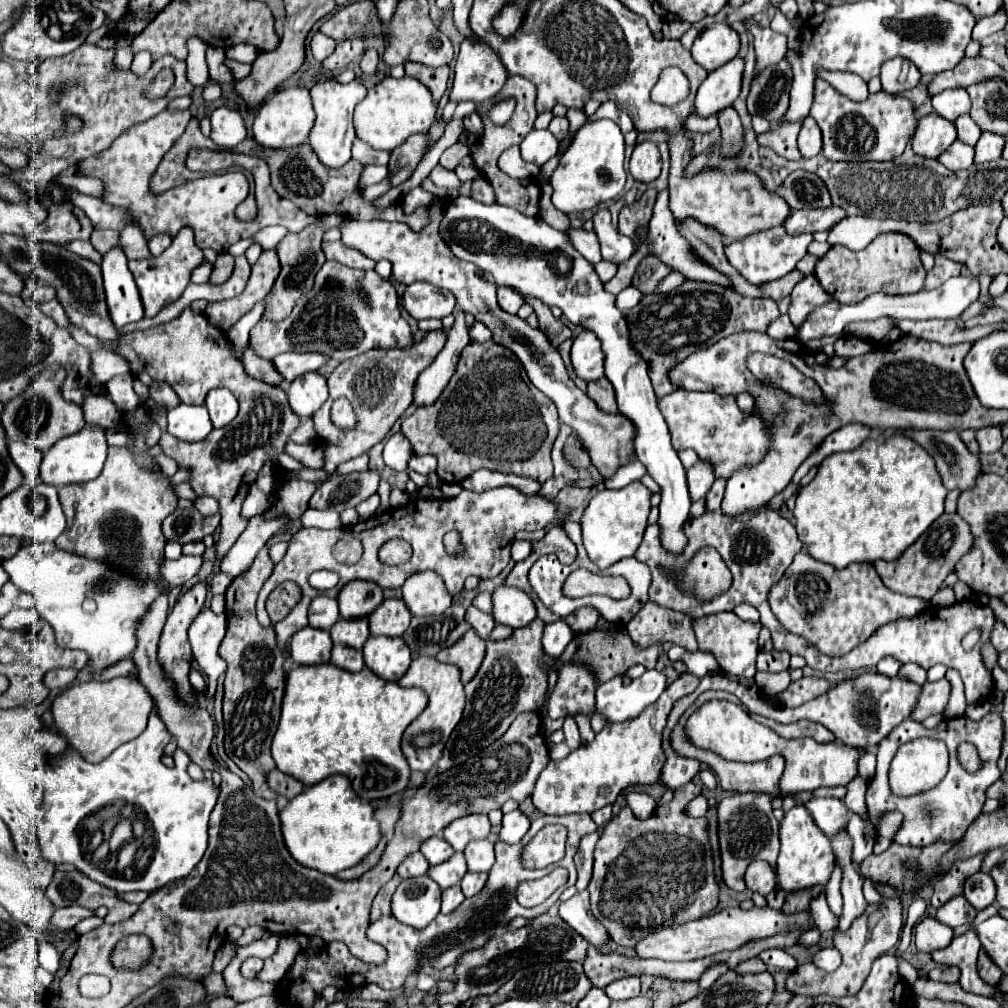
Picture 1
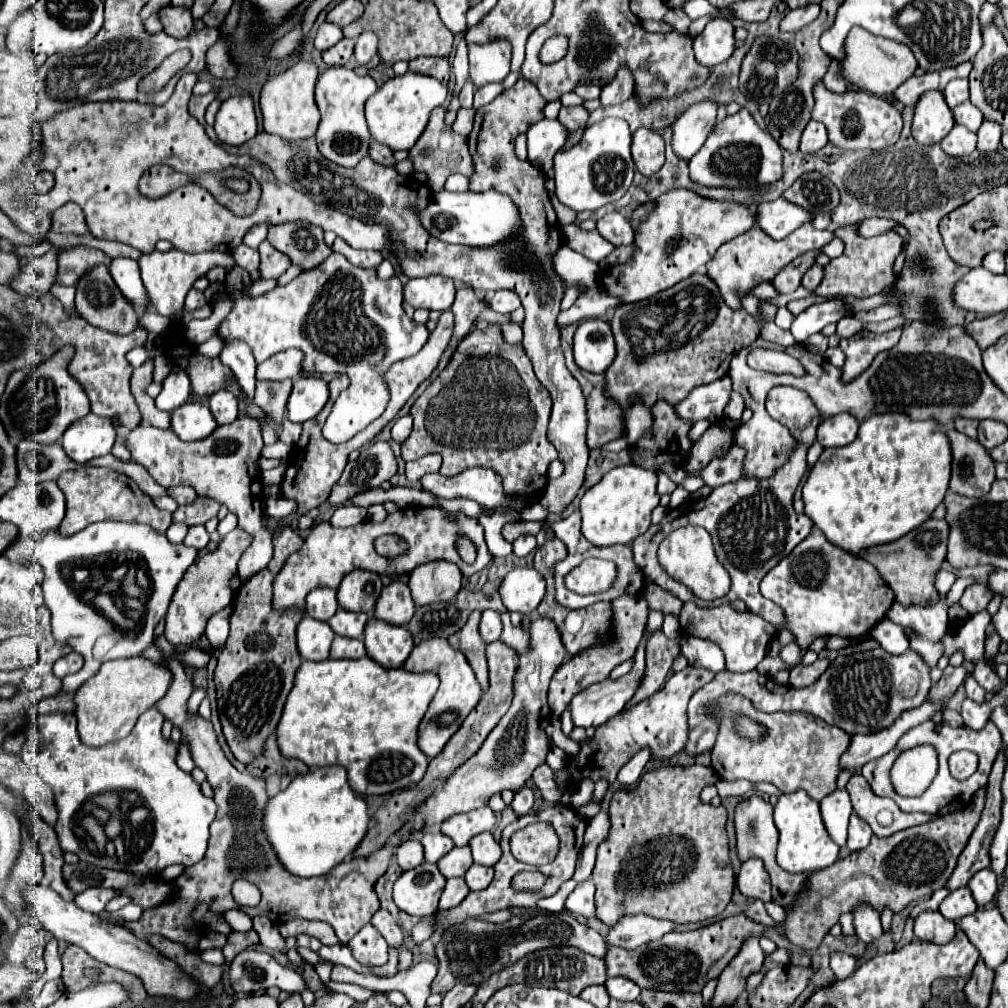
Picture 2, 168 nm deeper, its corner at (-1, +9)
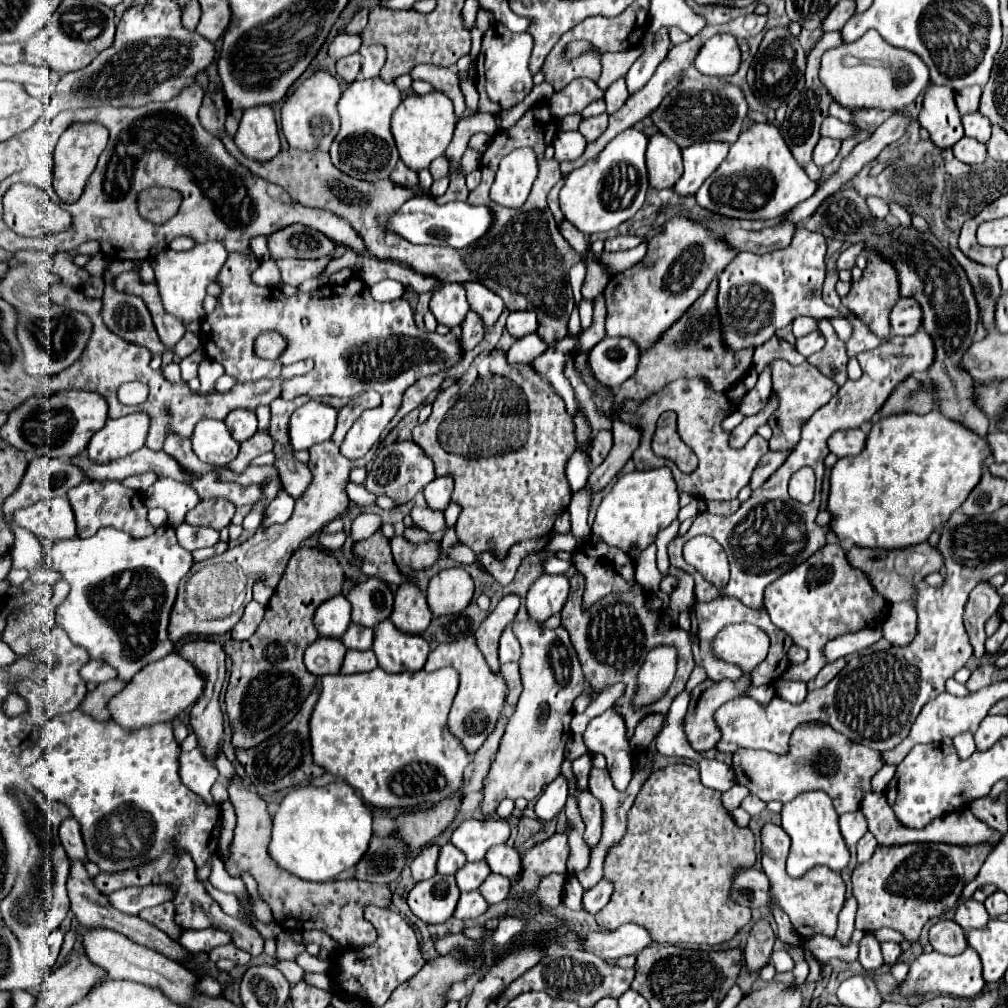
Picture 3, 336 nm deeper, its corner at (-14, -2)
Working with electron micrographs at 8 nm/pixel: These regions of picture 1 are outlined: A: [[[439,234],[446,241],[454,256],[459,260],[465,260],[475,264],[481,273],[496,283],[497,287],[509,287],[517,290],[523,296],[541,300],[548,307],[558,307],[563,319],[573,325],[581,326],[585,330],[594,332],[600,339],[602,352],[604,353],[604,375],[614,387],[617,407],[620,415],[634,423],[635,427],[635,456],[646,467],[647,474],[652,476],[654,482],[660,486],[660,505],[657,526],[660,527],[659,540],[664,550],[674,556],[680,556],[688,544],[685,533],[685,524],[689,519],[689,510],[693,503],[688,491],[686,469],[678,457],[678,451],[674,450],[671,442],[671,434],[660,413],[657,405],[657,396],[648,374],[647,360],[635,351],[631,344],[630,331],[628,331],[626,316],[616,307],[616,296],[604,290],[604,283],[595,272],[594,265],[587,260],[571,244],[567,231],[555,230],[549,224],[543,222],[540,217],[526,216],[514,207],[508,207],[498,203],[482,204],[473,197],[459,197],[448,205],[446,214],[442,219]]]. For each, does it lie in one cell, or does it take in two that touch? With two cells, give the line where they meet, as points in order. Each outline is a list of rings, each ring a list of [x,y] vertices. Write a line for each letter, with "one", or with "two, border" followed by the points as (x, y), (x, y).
A: one

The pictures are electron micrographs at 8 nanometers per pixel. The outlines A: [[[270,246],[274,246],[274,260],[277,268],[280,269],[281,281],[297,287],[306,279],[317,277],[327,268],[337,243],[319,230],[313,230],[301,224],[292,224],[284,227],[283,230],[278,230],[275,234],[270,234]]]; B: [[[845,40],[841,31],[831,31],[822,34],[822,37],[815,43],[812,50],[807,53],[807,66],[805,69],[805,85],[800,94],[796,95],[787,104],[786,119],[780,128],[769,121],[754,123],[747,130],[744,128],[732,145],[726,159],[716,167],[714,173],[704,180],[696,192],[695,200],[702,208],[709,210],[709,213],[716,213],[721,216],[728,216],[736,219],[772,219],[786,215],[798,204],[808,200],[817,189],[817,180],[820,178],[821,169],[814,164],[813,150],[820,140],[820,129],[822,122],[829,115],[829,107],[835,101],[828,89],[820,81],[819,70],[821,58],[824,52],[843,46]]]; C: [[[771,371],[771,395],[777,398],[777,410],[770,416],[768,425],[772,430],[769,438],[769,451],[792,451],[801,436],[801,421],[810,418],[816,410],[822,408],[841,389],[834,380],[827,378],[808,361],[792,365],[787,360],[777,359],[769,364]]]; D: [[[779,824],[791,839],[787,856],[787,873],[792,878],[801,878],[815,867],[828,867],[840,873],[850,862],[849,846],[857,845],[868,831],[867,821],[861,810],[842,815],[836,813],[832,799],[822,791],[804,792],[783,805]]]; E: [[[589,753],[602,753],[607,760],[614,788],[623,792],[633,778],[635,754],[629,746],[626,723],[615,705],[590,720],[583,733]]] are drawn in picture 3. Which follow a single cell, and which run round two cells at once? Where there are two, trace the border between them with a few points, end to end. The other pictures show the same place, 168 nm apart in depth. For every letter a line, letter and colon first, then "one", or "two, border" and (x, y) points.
A: two, border (330, 255), (324, 255), (316, 259), (281, 258), (275, 260)
B: two, border (779, 128), (781, 137), (793, 158), (803, 171), (815, 181)
C: one
D: two, border (839, 815), (838, 828), (848, 846)
E: one

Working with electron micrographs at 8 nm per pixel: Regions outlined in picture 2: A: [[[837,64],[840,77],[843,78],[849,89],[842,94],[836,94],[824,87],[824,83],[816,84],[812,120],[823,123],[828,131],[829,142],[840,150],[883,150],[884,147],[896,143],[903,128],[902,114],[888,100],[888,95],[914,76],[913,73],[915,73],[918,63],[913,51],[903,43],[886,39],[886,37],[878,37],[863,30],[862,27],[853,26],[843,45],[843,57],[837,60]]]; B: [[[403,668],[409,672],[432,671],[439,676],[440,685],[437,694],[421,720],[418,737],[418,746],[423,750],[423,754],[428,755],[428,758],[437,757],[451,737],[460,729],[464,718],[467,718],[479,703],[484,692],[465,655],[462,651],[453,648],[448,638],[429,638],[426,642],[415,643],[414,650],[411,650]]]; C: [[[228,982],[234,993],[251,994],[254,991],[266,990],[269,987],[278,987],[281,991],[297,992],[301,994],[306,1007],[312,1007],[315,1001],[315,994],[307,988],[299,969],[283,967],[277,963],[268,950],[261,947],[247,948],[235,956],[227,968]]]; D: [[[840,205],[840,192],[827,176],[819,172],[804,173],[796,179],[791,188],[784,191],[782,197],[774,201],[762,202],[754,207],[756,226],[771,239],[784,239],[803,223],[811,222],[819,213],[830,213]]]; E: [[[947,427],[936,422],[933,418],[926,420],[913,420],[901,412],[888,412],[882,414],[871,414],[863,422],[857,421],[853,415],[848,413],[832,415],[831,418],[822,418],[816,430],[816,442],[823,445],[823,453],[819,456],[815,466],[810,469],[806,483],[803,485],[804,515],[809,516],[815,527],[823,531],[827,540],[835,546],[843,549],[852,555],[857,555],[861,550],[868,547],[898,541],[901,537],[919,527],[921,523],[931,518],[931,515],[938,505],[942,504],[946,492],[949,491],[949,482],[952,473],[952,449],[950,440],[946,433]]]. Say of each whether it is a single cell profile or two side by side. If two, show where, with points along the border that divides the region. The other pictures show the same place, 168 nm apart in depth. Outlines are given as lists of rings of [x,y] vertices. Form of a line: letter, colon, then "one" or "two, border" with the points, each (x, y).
A: two, border (849, 89), (863, 89), (887, 98)
B: one
C: one
D: two, border (782, 196), (798, 205), (813, 216)
E: two, border (860, 422), (856, 436), (850, 442), (843, 446), (824, 448)

